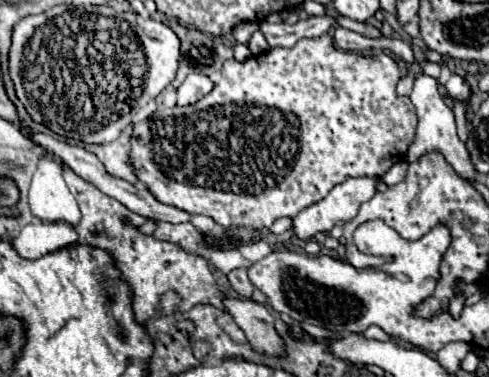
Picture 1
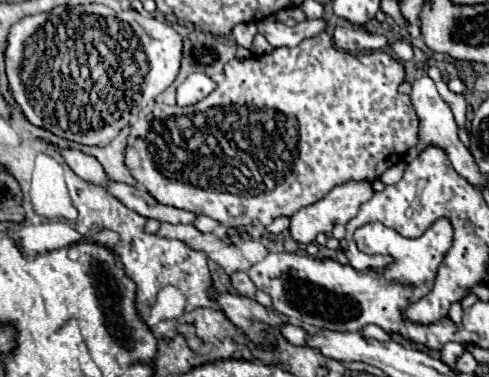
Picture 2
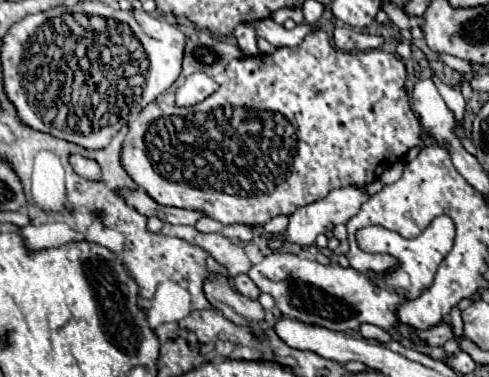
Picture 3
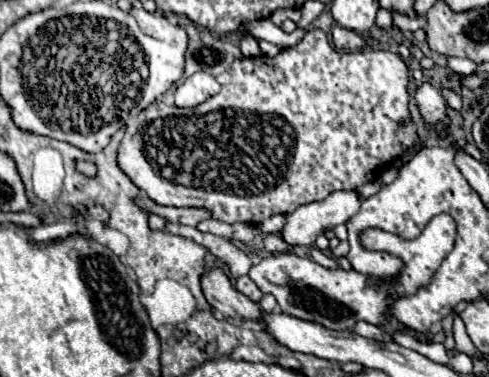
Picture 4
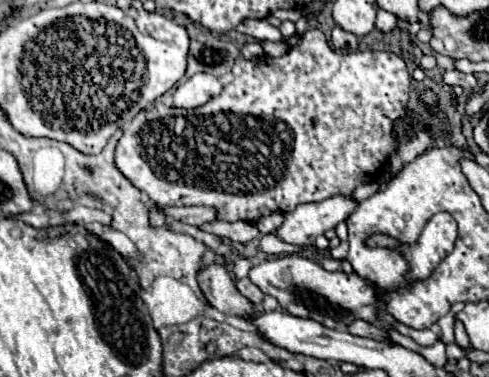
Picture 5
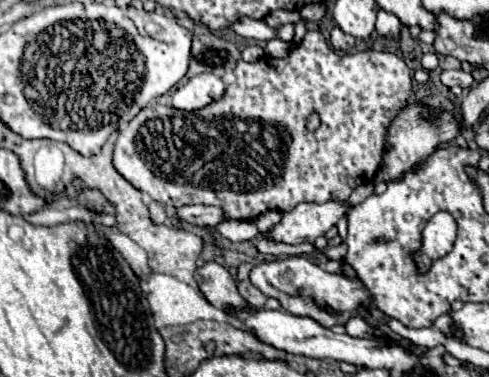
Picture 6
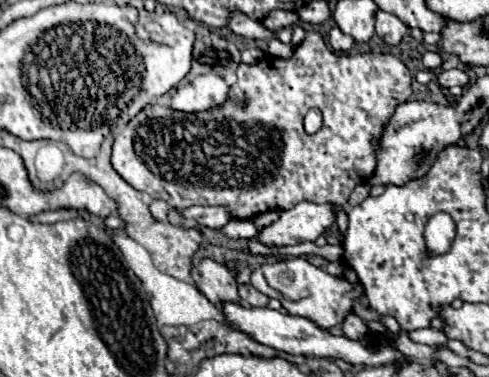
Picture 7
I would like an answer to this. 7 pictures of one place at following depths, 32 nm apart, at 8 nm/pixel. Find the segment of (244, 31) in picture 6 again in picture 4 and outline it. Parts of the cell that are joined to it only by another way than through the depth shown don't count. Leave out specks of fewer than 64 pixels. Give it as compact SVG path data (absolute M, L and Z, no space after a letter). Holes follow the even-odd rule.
M254 20L254 22L248 22L246 24L246 30L250 30L256 38L264 38L264 40L268 40L268 42L272 42L272 44L276 44L276 46L280 46L280 48L288 48L288 46L296 46L302 38L304 38L304 34L306 34L306 30L304 28L296 28L294 32L284 32L280 26L276 26L272 20Z

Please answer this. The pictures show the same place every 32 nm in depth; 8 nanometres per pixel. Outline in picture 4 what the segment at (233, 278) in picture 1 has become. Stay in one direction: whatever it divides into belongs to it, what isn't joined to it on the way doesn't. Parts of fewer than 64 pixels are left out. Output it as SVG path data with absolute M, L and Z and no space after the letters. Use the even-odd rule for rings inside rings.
M240 276L240 278L236 278L236 290L238 292L242 292L244 296L248 296L250 300L254 300L254 302L260 302L260 298L262 298L262 292L256 288L256 284L248 278L248 276Z

